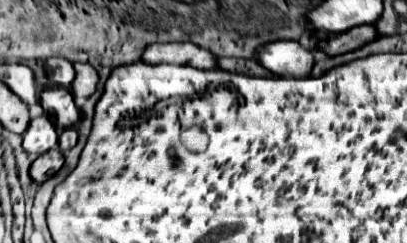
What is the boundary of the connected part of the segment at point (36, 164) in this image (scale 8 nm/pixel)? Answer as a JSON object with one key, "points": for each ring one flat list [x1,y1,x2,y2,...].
{"points":[[51,149,51,153,43,153,43,157,35,159,31,165,31,177,37,183,45,183,63,167,63,153,59,149]]}

